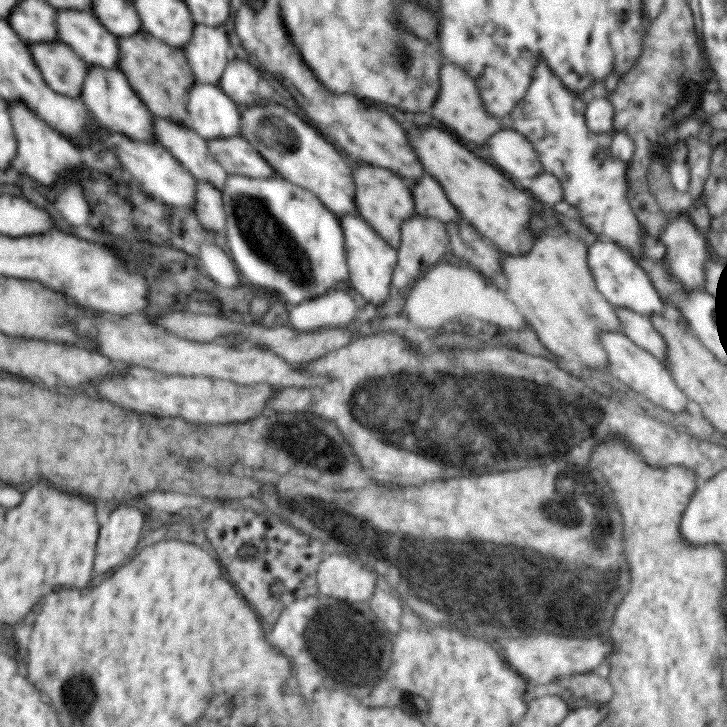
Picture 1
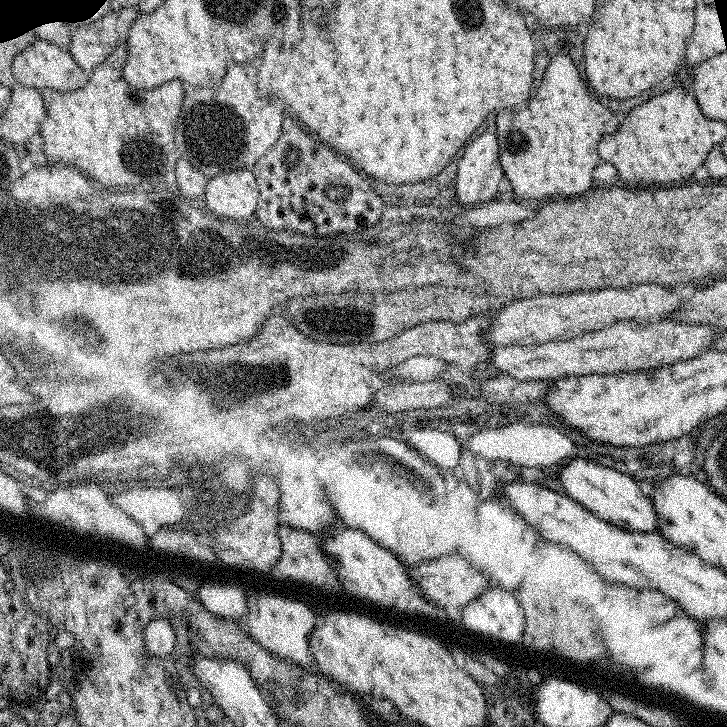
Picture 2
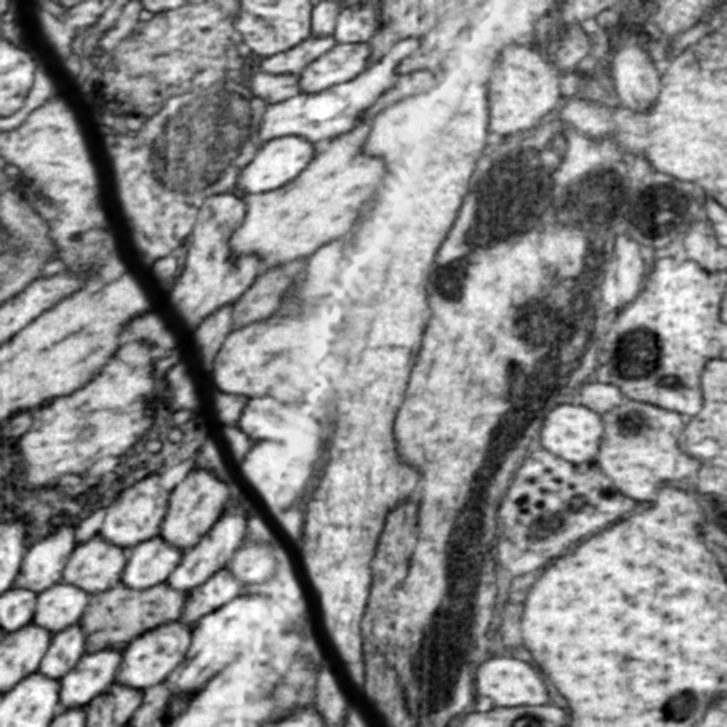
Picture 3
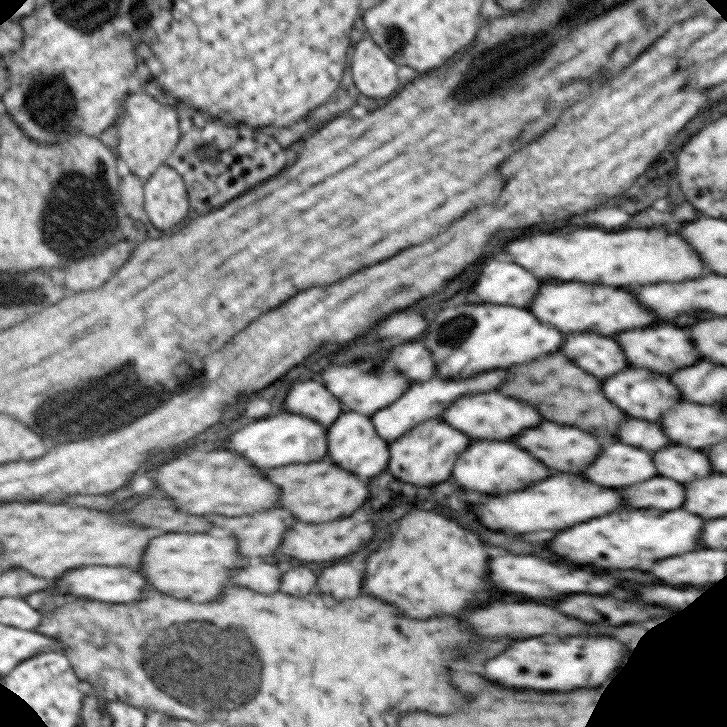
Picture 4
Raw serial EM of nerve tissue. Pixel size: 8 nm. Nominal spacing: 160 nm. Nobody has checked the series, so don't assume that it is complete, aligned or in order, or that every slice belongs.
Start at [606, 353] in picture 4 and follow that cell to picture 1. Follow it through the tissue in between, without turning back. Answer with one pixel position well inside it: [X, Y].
[109, 96]

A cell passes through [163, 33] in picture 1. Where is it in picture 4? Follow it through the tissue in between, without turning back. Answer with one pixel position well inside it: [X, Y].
[622, 464]

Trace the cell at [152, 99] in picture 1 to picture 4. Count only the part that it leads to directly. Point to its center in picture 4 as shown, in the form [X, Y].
[563, 390]

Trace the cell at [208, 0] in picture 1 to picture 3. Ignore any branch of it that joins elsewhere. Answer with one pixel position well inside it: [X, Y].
[42, 569]

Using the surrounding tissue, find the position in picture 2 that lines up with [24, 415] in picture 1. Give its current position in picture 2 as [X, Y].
[614, 262]

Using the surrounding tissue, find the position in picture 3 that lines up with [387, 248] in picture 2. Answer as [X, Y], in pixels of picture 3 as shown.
[458, 573]

